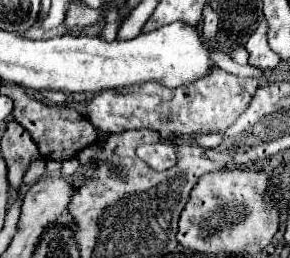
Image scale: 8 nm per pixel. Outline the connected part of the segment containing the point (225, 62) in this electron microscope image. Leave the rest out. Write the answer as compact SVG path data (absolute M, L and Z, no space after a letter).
M215 51L211 54L211 58L214 63L222 70L232 73L237 76L252 76L259 81L259 86L269 85L269 80L267 76L263 74L262 70L256 67L251 67L248 64L240 66L239 64L231 61L231 58L222 51Z

